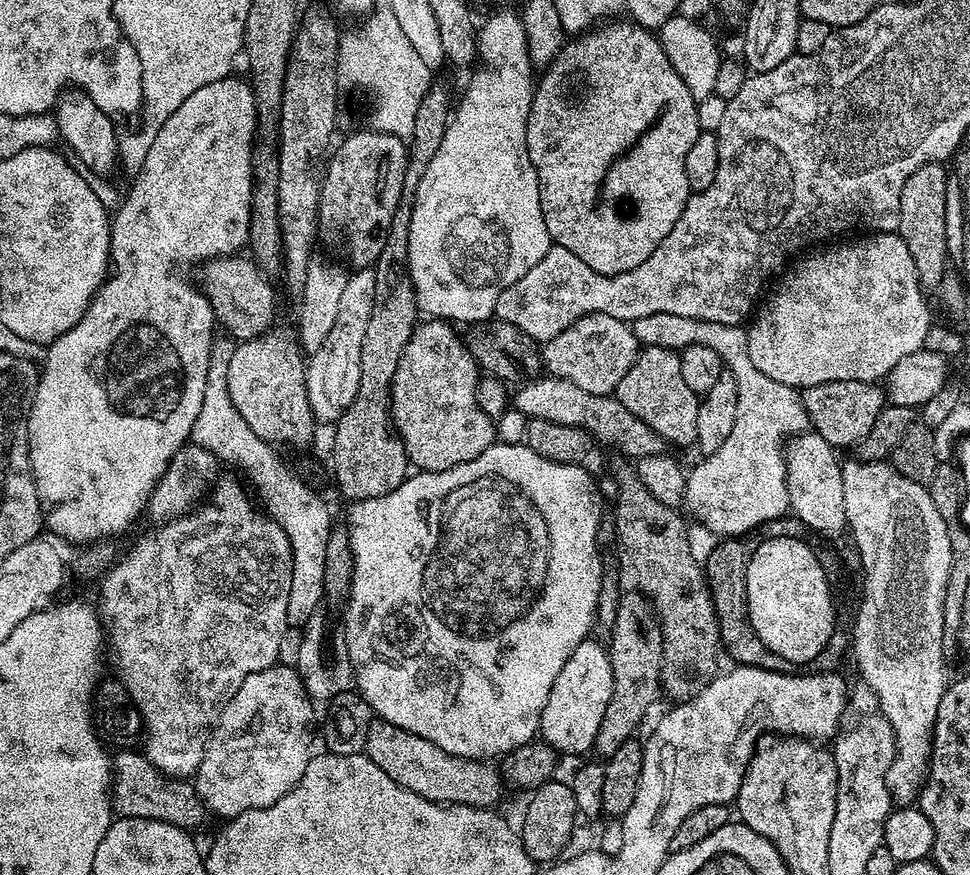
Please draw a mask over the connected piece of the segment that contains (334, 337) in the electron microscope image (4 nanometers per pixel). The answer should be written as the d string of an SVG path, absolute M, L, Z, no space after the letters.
M370 268L357 269L349 275L338 305L337 321L328 333L326 342L313 353L307 365L307 398L310 400L313 419L319 423L336 423L358 394L362 339L366 336L367 323L374 308L375 281L376 273Z

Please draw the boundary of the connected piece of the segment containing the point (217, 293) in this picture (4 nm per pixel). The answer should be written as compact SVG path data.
M218 256L215 260L205 260L198 268L198 287L210 302L217 321L227 335L240 342L263 336L273 327L272 319L276 316L276 292L271 282L264 277L267 275L261 271L255 259L245 256Z

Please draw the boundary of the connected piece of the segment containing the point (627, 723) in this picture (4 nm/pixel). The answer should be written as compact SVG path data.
M639 590L624 592L619 599L616 621L610 627L612 644L607 645L608 657L612 663L614 686L606 714L602 714L602 726L594 745L595 755L607 758L622 746L622 742L633 739L636 727L652 708L652 703L662 696L660 675L664 665L664 635L660 629L660 618L652 601Z

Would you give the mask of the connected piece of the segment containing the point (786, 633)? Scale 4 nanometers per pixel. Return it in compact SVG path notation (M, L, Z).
M789 536L765 538L756 547L746 570L746 599L748 617L752 628L762 638L765 649L773 657L788 660L794 666L808 664L824 652L824 647L832 640L836 628L836 608L832 605L833 585L828 583L826 574L808 544L807 539L795 540Z

